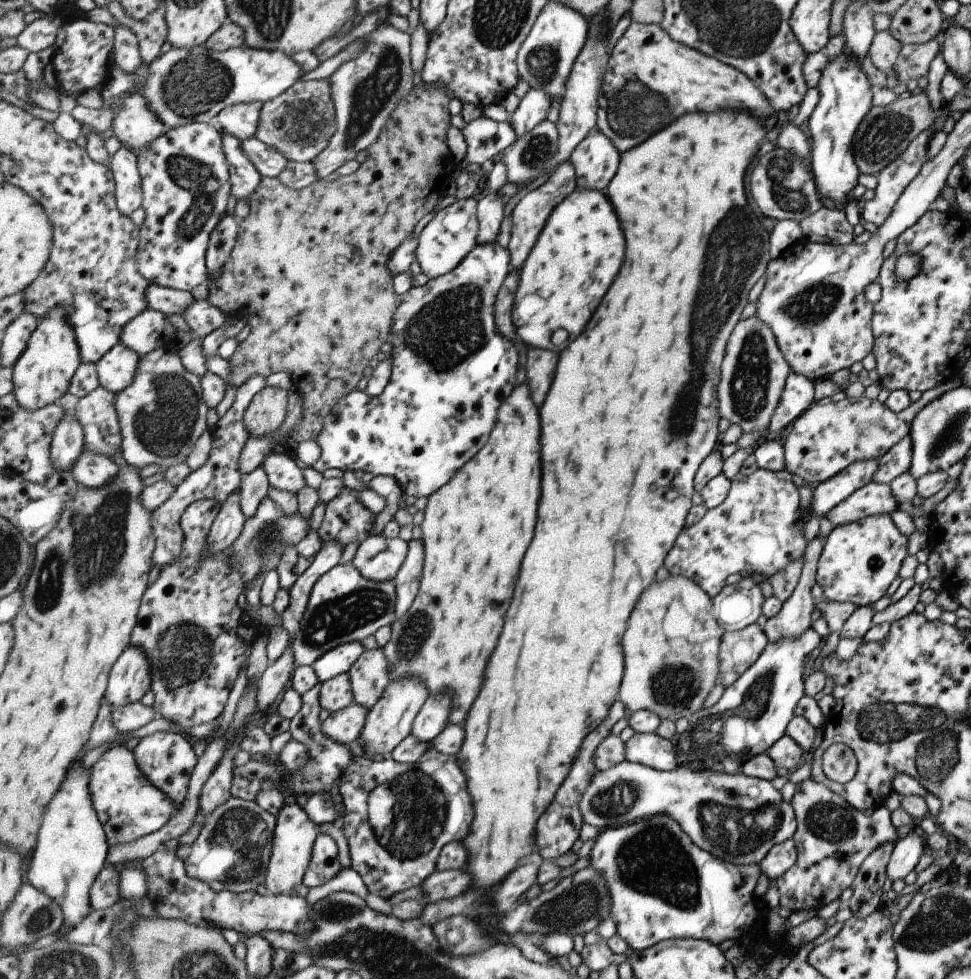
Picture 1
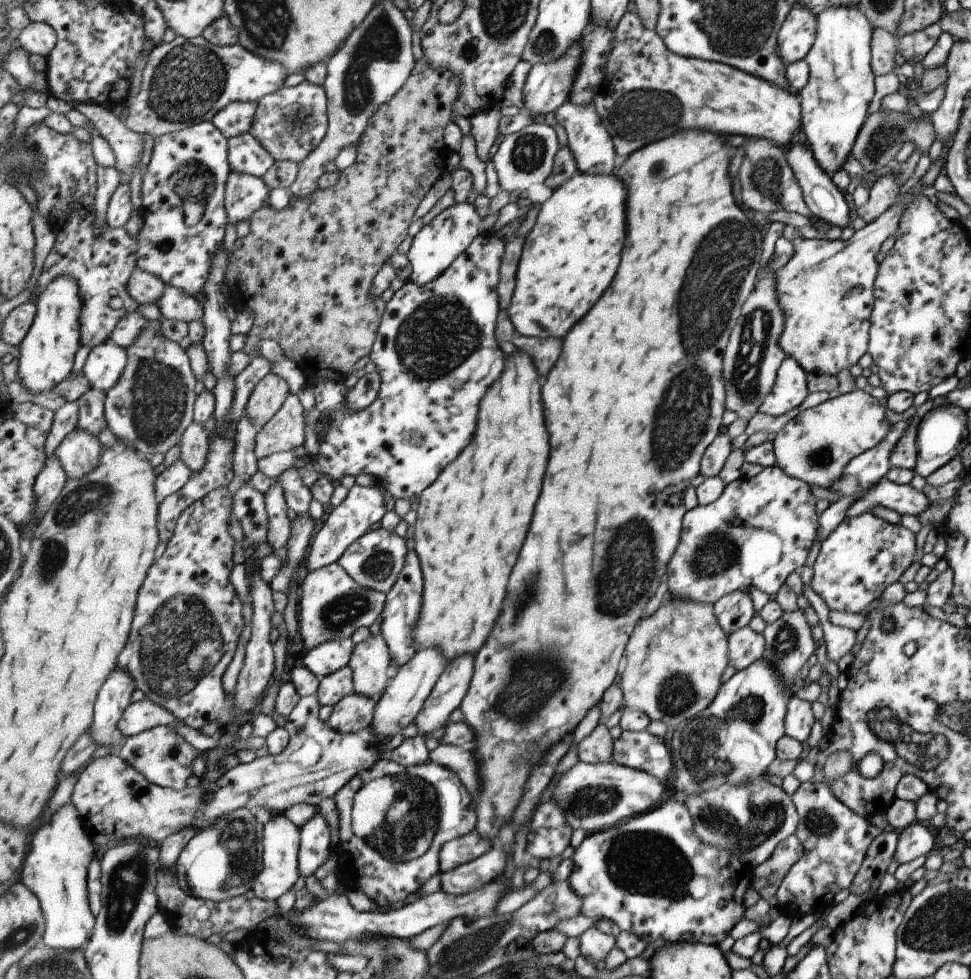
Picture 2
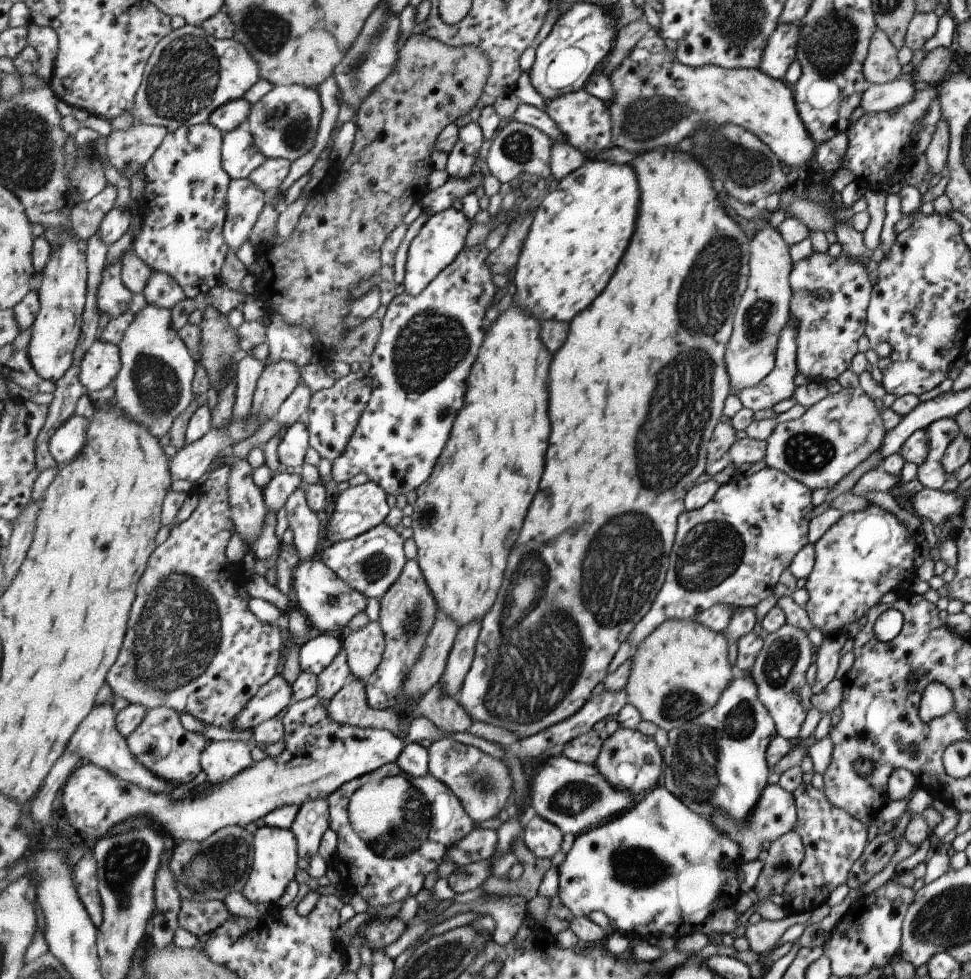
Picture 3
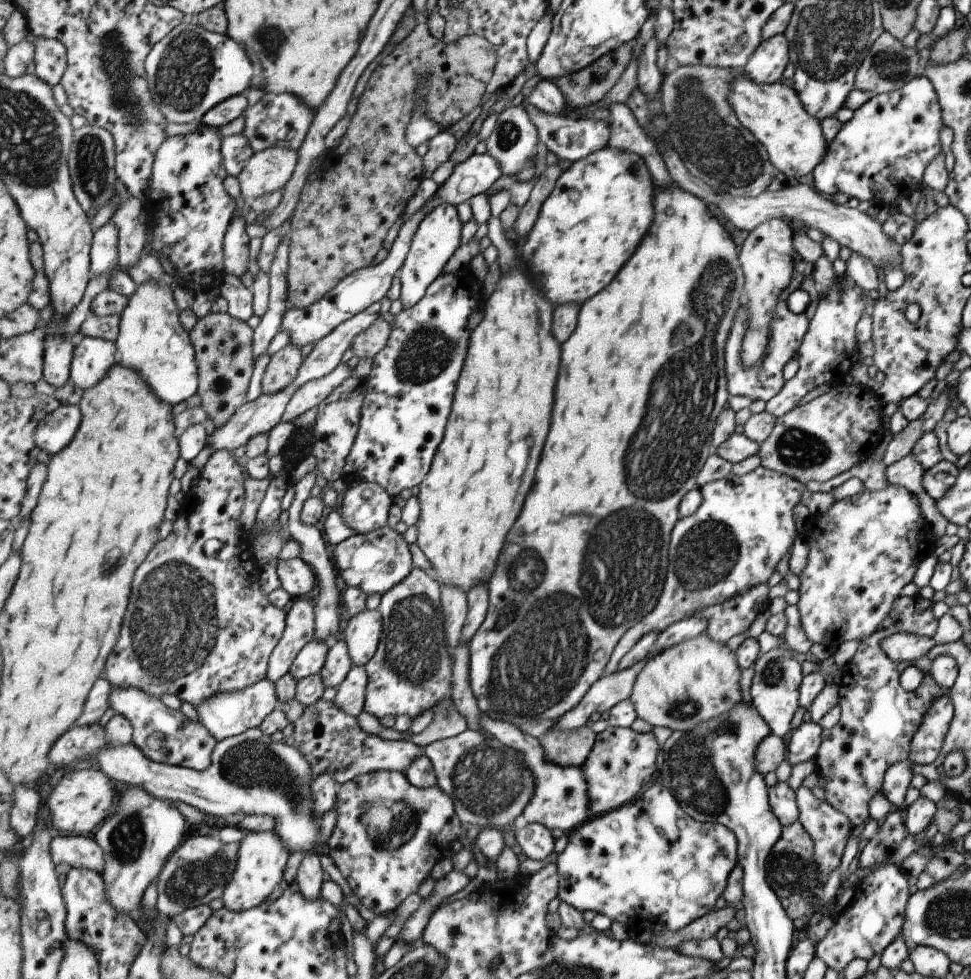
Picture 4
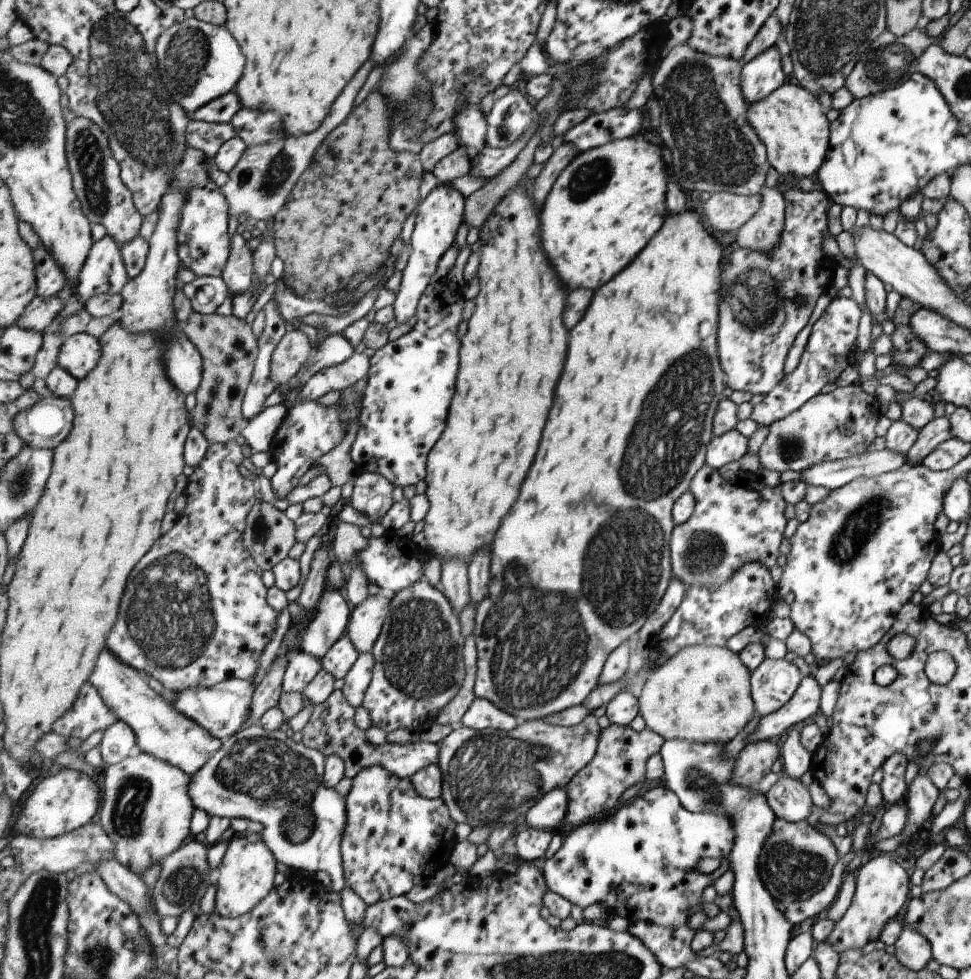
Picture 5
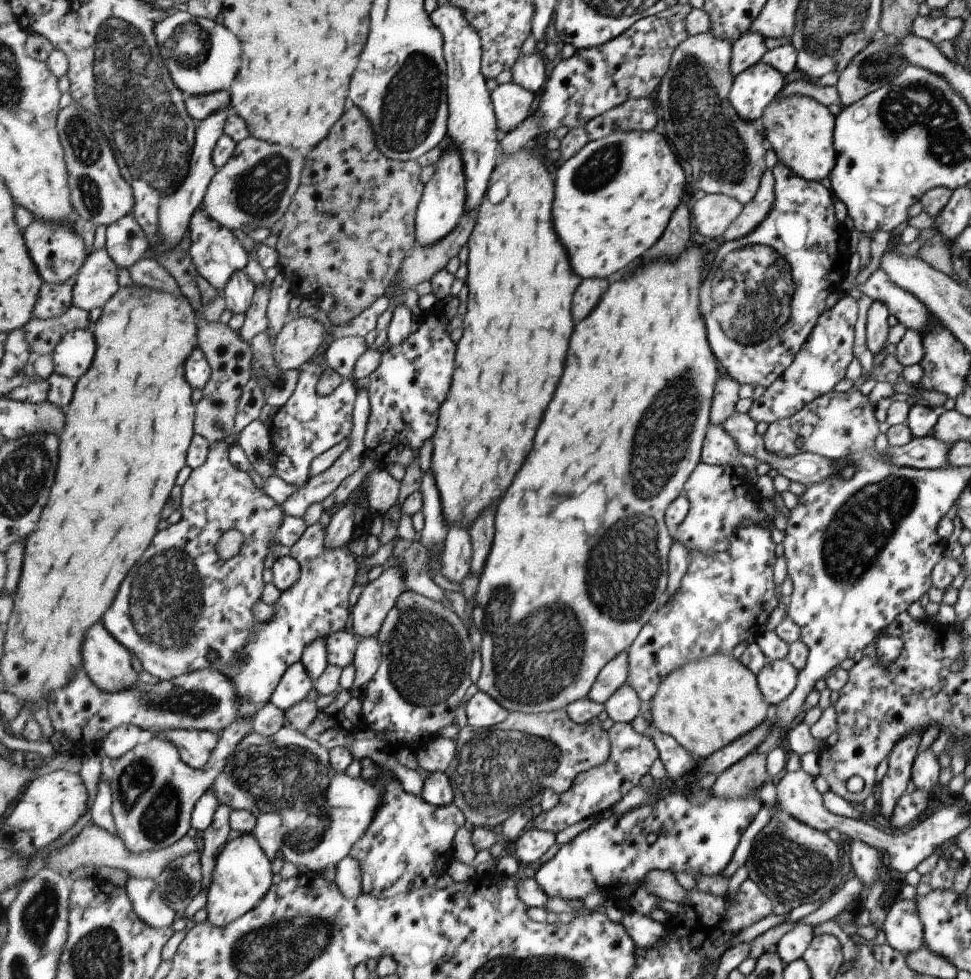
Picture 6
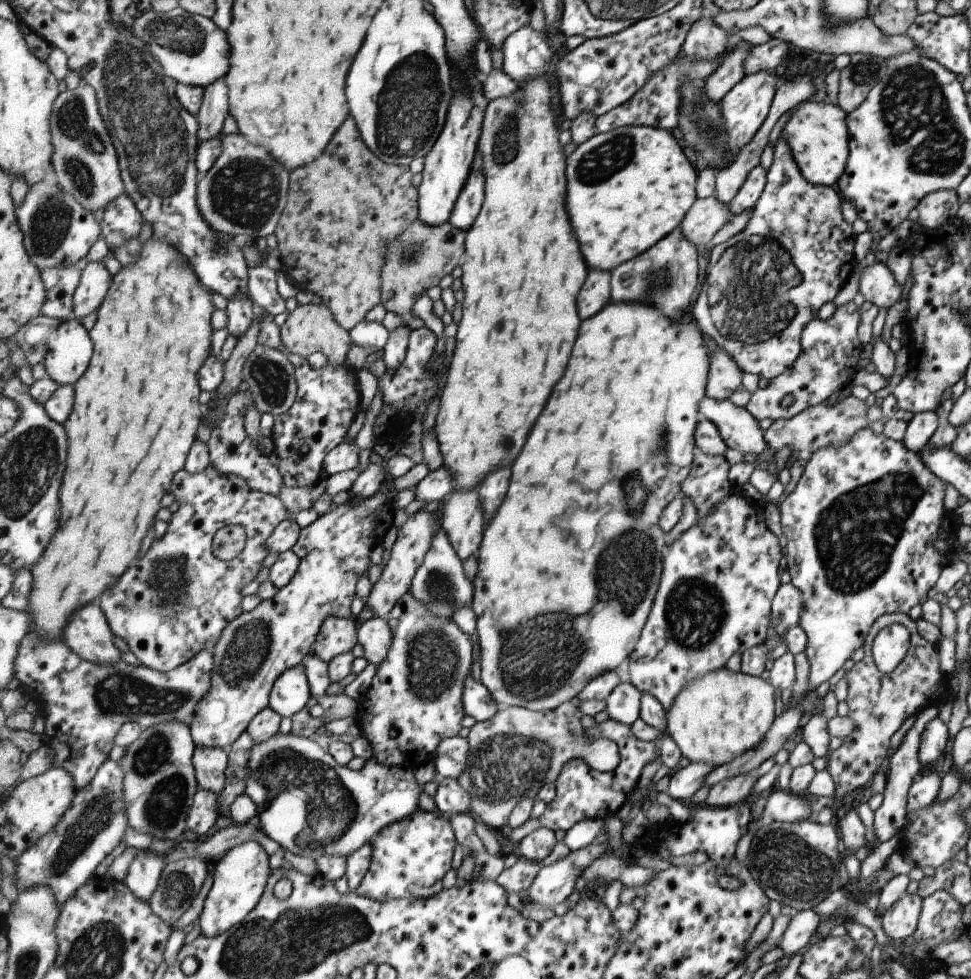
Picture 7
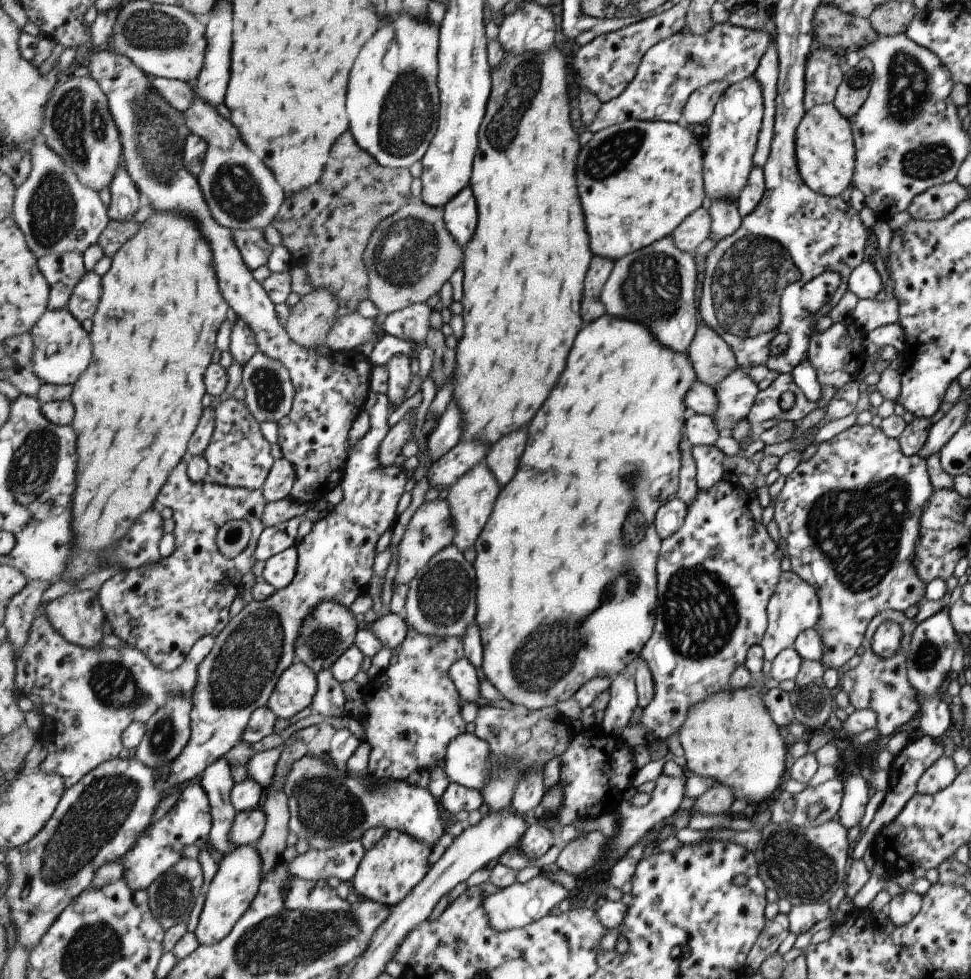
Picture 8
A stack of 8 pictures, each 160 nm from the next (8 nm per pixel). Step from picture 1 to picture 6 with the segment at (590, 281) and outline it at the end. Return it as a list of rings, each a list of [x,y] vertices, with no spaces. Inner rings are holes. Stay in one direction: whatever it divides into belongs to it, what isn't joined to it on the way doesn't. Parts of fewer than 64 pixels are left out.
[[[655,131],[613,132],[604,139],[589,141],[581,152],[557,170],[557,202],[553,218],[563,246],[569,250],[573,270],[581,278],[609,278],[641,258],[668,228],[673,213],[683,204],[688,171],[677,160],[665,134]]]

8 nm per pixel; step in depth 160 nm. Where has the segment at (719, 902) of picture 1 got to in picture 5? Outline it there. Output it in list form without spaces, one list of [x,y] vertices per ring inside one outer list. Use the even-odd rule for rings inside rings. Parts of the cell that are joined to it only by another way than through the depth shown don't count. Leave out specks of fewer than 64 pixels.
[[[664,785],[651,788],[647,790],[645,794],[637,794],[633,800],[625,802],[602,818],[574,827],[564,838],[564,843],[559,849],[559,852],[557,852],[555,856],[546,859],[543,870],[550,890],[560,894],[563,898],[571,901],[581,909],[587,908],[587,906],[591,906],[591,904],[598,904],[602,908],[605,908],[607,913],[613,912],[629,919],[631,924],[633,924],[633,922],[645,921],[657,926],[676,929],[685,926],[687,922],[689,922],[689,910],[691,910],[693,906],[699,906],[699,902],[701,902],[701,900],[703,901],[703,892],[705,892],[705,888],[715,886],[715,882],[717,882],[727,870],[731,869],[731,850],[733,844],[735,844],[735,831],[732,829],[732,823],[728,820],[727,815],[692,813],[684,807],[684,803],[680,801],[678,794],[675,794],[673,790]],[[707,857],[721,858],[721,865],[712,873],[705,874],[697,870],[697,864],[699,864],[703,858]]]

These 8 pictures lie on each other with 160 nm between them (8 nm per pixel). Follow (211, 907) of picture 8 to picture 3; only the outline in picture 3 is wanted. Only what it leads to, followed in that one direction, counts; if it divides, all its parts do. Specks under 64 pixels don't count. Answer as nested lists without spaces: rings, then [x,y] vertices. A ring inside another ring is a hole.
[[[259,824],[255,833],[254,865],[243,896],[255,904],[260,902],[274,904],[277,898],[281,898],[285,894],[289,882],[295,880],[295,874],[299,868],[299,842],[292,829]]]

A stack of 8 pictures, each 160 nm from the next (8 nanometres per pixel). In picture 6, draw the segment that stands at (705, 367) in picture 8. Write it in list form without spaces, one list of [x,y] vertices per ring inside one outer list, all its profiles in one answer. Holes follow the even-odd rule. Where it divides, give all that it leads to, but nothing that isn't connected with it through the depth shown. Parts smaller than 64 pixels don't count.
[[[722,371],[722,375],[719,376],[719,382],[715,386],[710,418],[711,425],[722,426],[729,420],[729,416],[735,411],[736,403],[738,402],[737,388],[739,388],[737,380]]]

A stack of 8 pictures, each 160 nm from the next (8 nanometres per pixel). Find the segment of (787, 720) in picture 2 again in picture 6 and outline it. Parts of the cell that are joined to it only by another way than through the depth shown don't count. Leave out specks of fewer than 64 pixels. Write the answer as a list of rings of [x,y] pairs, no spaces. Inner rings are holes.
[[[786,659],[770,661],[756,675],[757,687],[764,695],[765,702],[774,708],[783,702],[795,687],[798,672]]]

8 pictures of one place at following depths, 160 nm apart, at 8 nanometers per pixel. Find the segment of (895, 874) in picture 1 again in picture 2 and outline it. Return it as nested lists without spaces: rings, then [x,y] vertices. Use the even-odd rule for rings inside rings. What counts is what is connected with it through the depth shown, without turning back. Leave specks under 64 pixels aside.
[[[919,824],[906,826],[898,835],[894,855],[898,864],[912,865],[918,856],[925,856],[933,846],[933,830],[926,829]]]

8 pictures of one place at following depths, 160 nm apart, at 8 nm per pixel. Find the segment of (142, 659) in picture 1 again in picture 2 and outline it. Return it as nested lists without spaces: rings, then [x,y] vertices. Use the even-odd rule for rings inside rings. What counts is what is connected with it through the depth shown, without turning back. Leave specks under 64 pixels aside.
[[[117,668],[109,682],[101,688],[101,698],[97,700],[96,716],[89,730],[100,745],[121,748],[126,738],[118,729],[122,714],[132,704],[131,696],[137,689],[136,680],[128,670]]]

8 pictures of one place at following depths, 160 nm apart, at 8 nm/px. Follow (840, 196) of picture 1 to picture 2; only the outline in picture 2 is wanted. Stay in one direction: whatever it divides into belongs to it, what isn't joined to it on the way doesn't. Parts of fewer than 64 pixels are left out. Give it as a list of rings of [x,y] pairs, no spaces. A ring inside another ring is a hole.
[[[827,5],[816,16],[816,35],[812,47],[804,56],[809,67],[808,83],[796,95],[800,102],[800,137],[809,145],[814,161],[819,168],[831,177],[833,172],[842,169],[850,156],[855,137],[867,116],[869,102],[873,98],[873,77],[870,69],[870,36],[873,27],[859,12],[858,7],[833,7]]]

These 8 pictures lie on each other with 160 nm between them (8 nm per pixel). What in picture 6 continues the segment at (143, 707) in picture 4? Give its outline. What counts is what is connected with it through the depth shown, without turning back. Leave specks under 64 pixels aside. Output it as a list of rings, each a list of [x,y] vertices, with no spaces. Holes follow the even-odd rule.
[[[99,622],[89,632],[89,642],[85,642],[85,670],[101,690],[121,692],[139,682],[131,655]],[[169,730],[164,736],[179,748],[185,763],[195,769],[203,768],[209,762],[218,737],[210,731],[199,730]]]

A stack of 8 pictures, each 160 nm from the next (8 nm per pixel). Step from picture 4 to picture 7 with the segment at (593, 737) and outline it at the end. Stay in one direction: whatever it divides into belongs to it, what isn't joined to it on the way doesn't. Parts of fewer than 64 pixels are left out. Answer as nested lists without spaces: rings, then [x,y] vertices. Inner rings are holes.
[[[566,702],[558,709],[550,711],[532,711],[525,707],[502,707],[488,721],[477,721],[468,734],[470,753],[465,770],[458,778],[460,783],[470,792],[472,807],[470,814],[482,821],[488,828],[497,831],[508,822],[511,813],[524,798],[537,800],[543,785],[557,782],[560,774],[569,761],[580,759],[601,773],[614,771],[620,766],[620,746],[609,737],[592,739],[581,724],[584,716],[579,706]]]

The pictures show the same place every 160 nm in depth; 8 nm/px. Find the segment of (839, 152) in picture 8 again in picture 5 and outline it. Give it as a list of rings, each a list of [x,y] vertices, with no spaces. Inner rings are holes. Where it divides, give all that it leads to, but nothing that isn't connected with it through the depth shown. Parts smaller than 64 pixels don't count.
[[[783,84],[769,96],[749,103],[744,117],[768,149],[768,161],[780,178],[792,174],[798,180],[817,172],[828,149],[828,122],[809,91],[799,85]]]

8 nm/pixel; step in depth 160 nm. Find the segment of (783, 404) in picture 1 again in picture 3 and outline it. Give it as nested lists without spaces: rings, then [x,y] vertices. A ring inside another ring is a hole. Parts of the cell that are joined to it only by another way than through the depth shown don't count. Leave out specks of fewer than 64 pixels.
[[[792,315],[788,317],[788,324],[784,326],[778,339],[775,352],[775,368],[772,372],[751,389],[744,389],[731,394],[739,398],[746,409],[757,412],[765,408],[773,408],[781,401],[793,397],[796,384],[793,377],[798,373],[796,367],[796,327]]]

